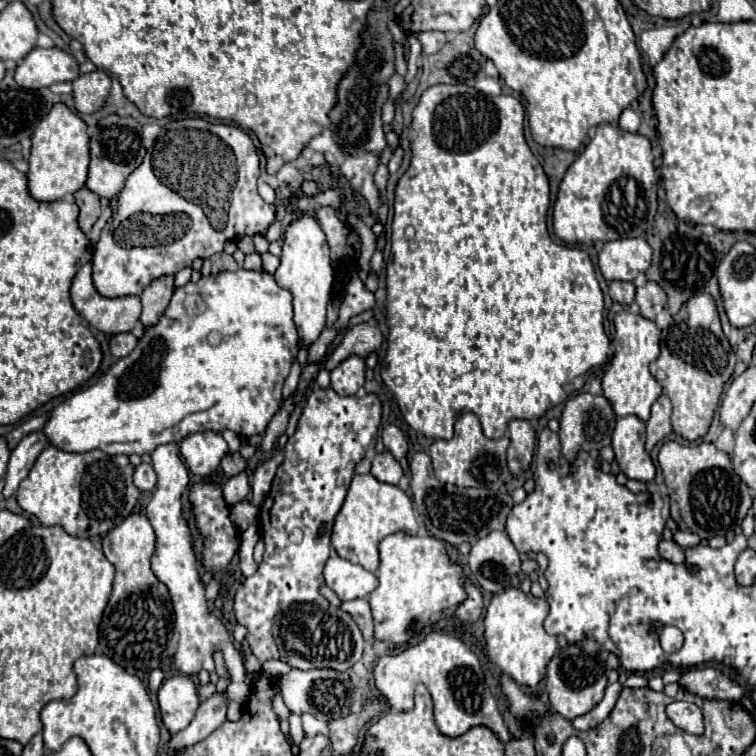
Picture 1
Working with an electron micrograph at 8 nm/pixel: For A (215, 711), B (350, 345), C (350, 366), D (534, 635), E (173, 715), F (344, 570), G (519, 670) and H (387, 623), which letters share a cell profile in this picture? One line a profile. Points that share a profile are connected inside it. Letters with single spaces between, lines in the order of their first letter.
A
B
C
D G
E
F
H

